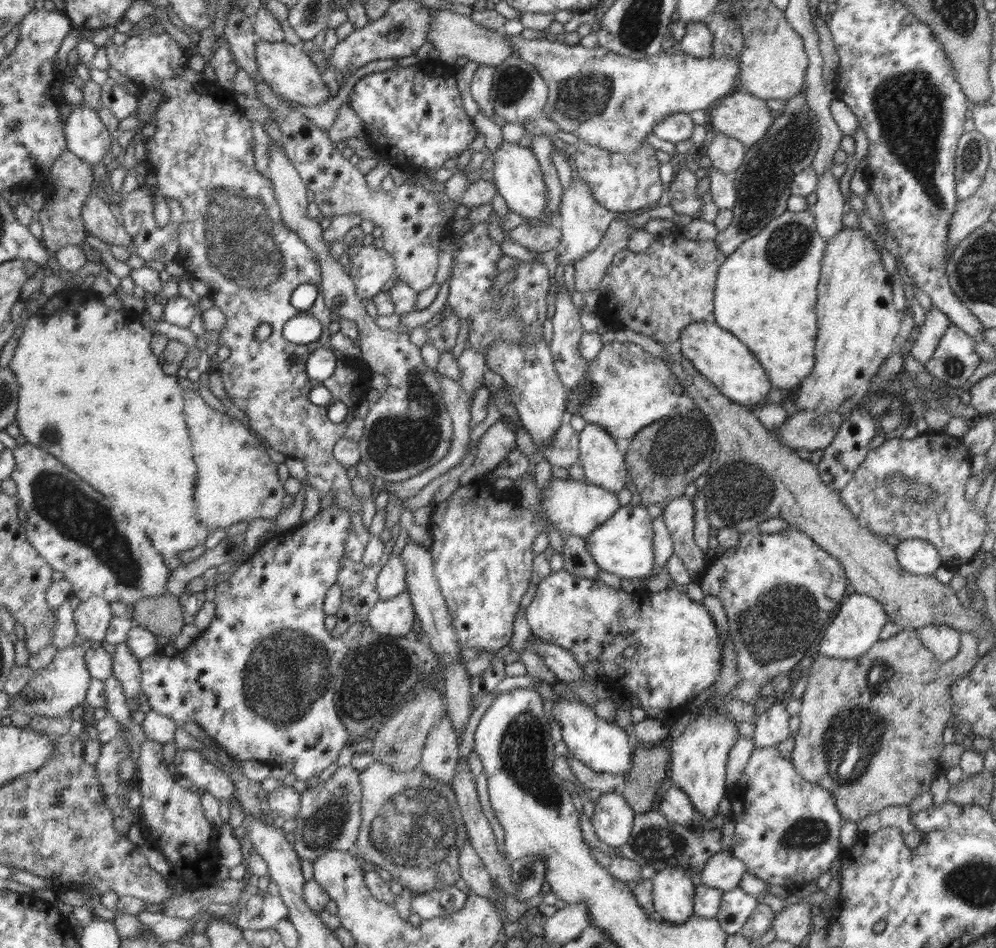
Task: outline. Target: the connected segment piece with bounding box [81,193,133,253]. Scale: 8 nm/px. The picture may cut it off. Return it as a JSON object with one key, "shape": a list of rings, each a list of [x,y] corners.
{"shape":[[[92,193],[81,207],[82,221],[87,232],[106,243],[126,246],[131,253],[133,252],[132,239],[112,215],[109,202],[105,202],[96,193]]]}

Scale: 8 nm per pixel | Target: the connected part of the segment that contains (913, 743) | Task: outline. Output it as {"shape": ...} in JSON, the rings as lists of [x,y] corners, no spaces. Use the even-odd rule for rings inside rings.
{"shape":[[[900,630],[896,636],[876,642],[858,658],[820,655],[810,666],[806,690],[801,699],[800,723],[794,736],[791,763],[802,778],[830,791],[845,822],[858,822],[887,806],[917,806],[926,801],[931,782],[939,776],[939,756],[946,748],[942,733],[952,720],[949,686],[956,678],[969,673],[979,659],[979,642],[976,642],[974,634],[962,632],[960,641],[956,656],[940,662],[919,640],[918,632]],[[874,720],[874,728],[880,728],[882,734],[872,740]]]}

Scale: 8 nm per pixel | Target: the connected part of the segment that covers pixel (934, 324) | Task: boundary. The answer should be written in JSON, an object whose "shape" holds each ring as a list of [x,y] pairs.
{"shape":[[[932,306],[930,311],[925,314],[924,324],[922,324],[909,354],[925,366],[932,359],[932,354],[951,323],[947,314]]]}

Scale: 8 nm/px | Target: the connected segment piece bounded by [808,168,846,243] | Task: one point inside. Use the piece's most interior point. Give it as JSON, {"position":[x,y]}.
{"position":[828,210]}

